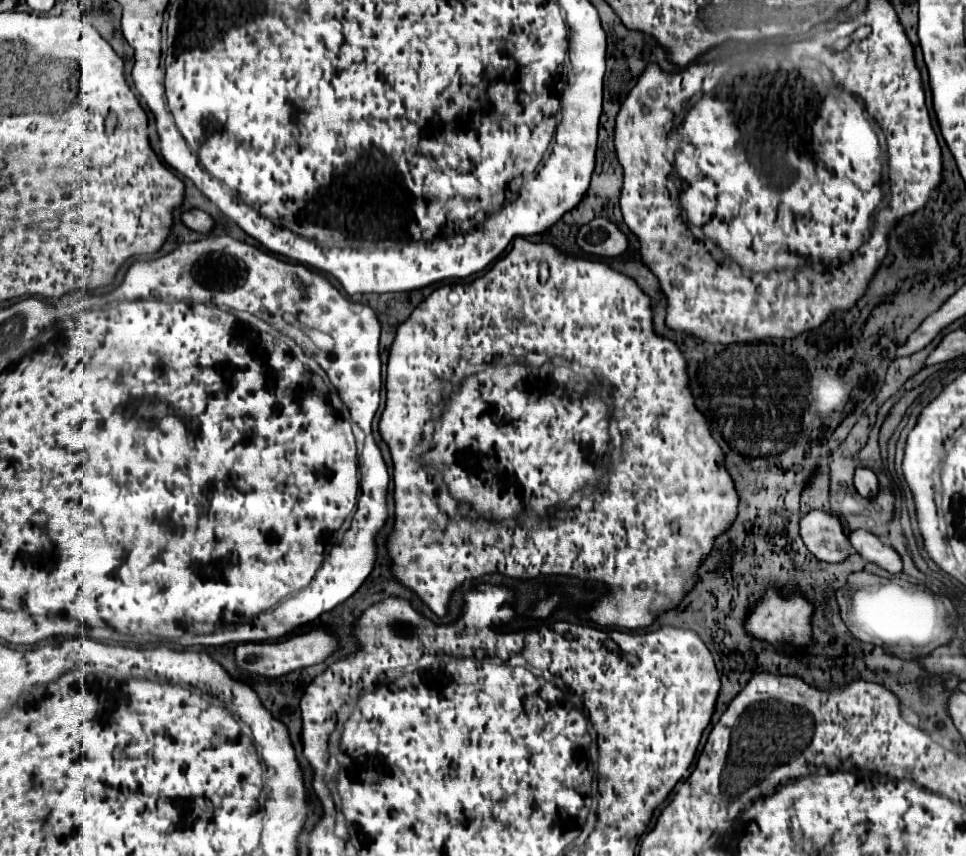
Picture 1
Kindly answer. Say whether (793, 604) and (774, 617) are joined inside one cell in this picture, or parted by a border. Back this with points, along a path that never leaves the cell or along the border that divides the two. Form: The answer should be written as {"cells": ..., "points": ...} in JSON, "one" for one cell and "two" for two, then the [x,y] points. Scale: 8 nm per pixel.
{"cells":"one","points":[[781,608]]}

